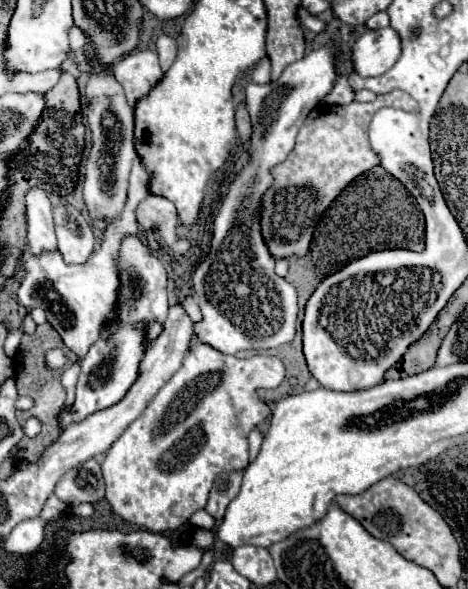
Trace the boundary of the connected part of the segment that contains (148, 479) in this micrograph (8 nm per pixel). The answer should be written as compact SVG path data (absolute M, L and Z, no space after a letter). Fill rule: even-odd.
M197 343L187 353L181 369L159 389L147 409L105 453L101 471L107 485L105 497L111 509L125 521L155 533L177 529L189 521L195 511L205 509L215 477L223 471L243 471L249 465L247 435L271 415L269 405L263 403L255 391L259 387L277 387L283 379L285 367L277 357L255 355L251 359L237 359L233 355L223 355L205 343Z

